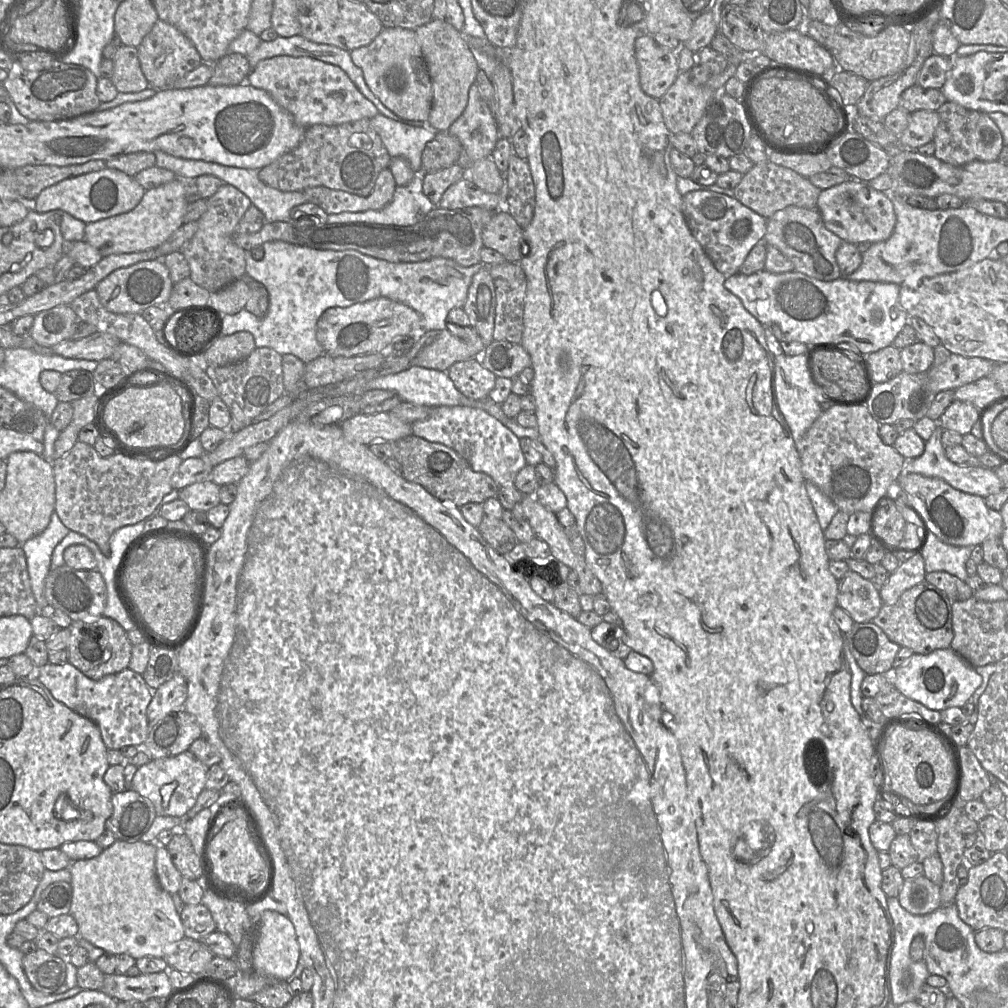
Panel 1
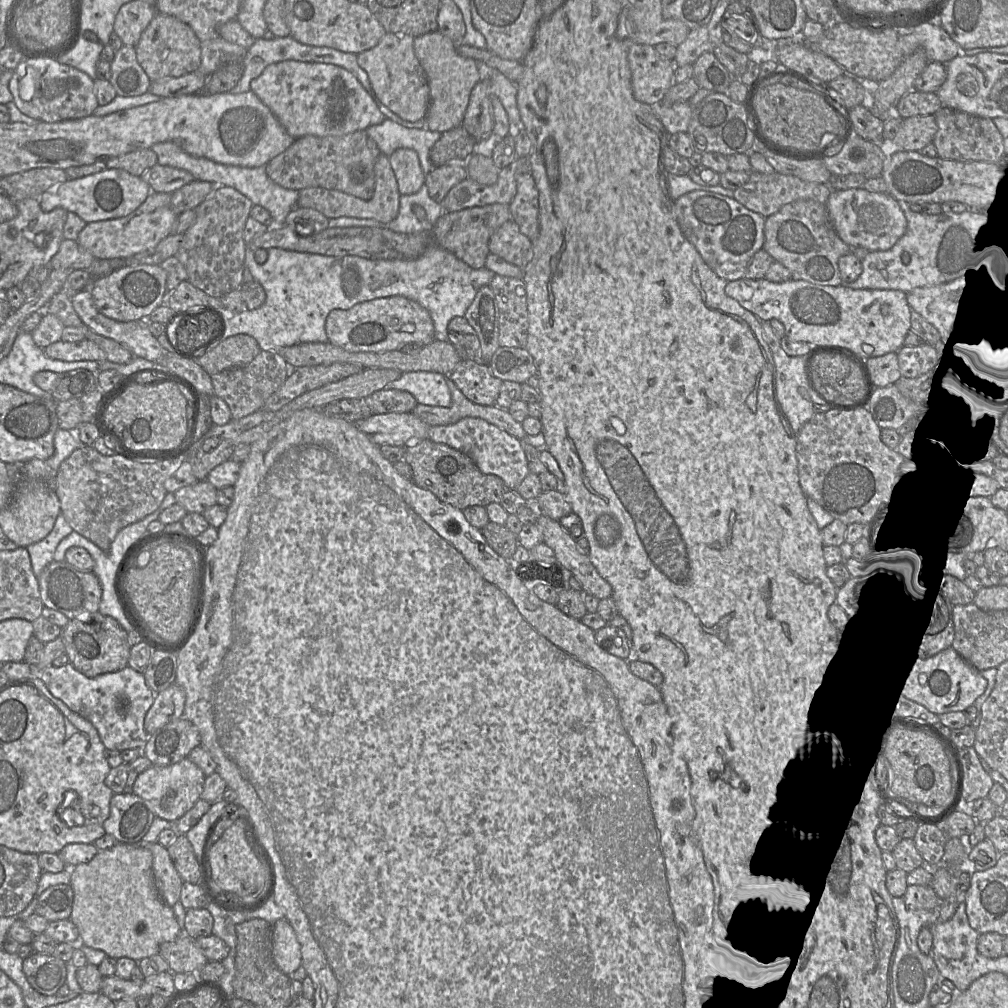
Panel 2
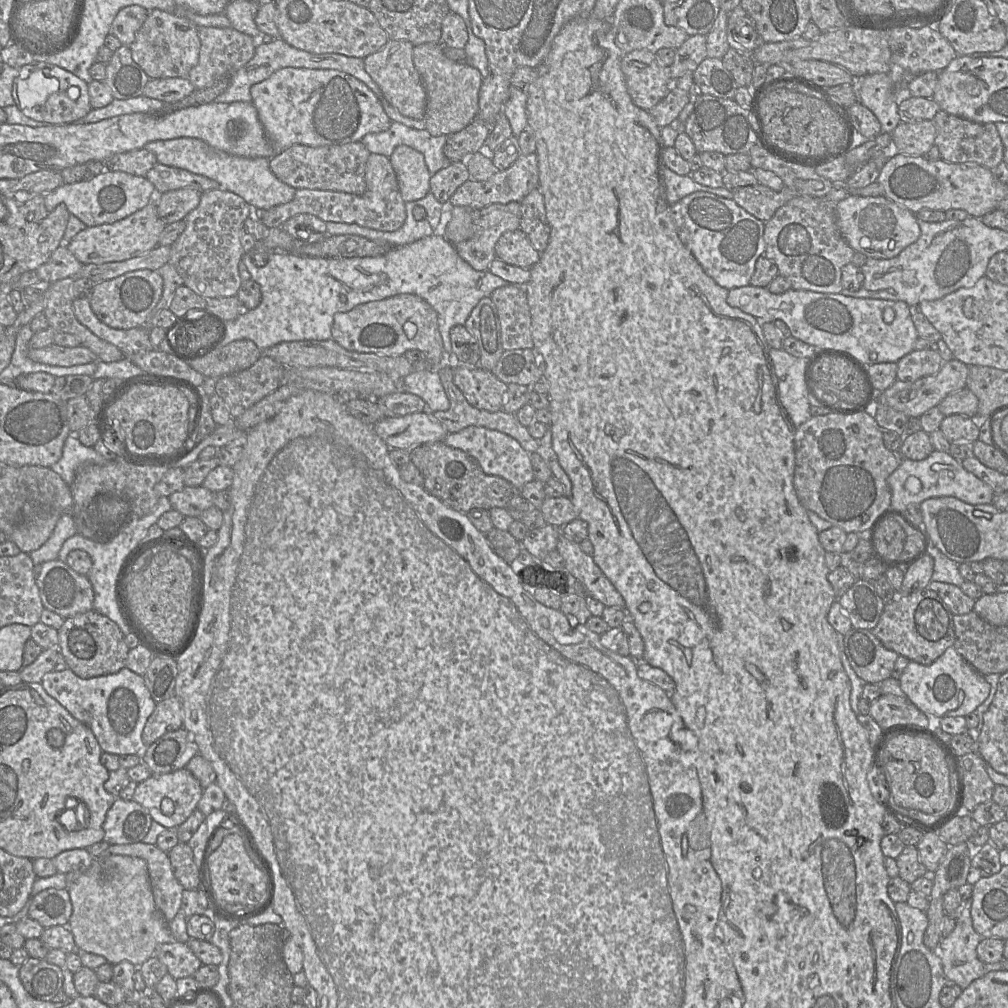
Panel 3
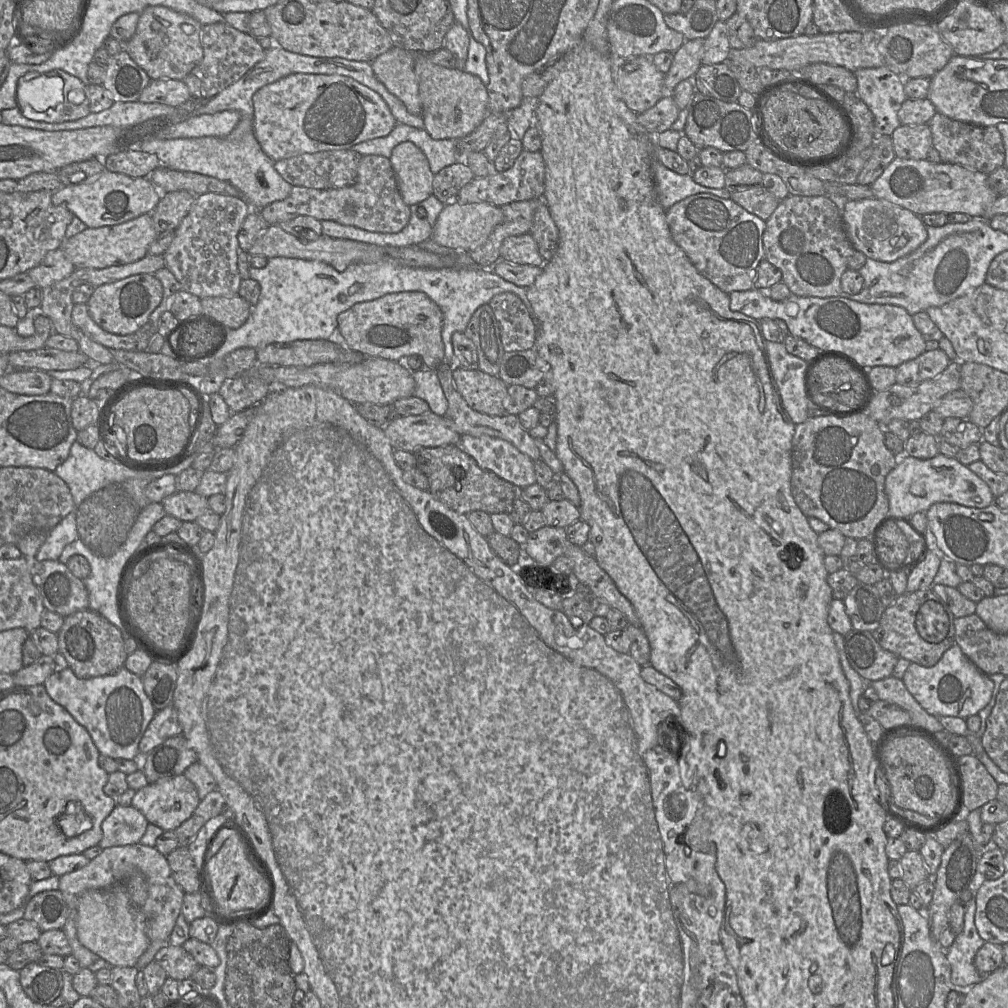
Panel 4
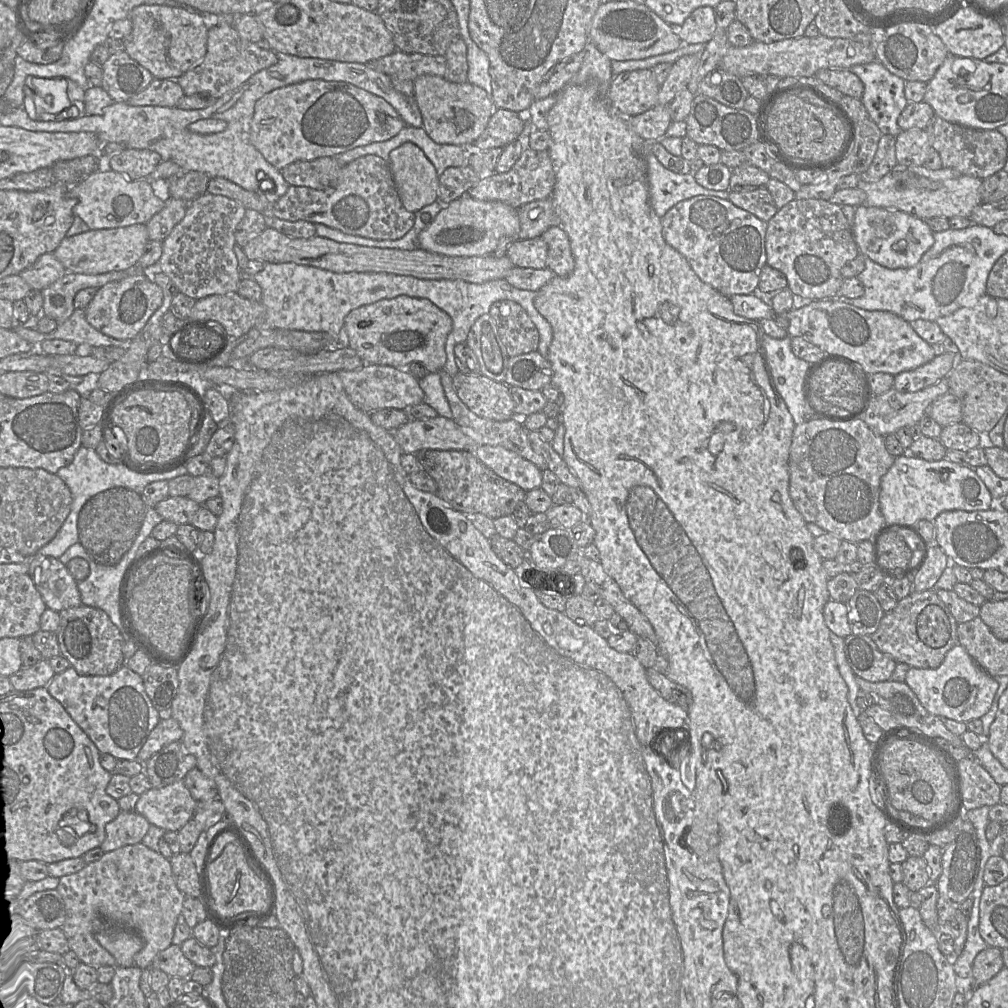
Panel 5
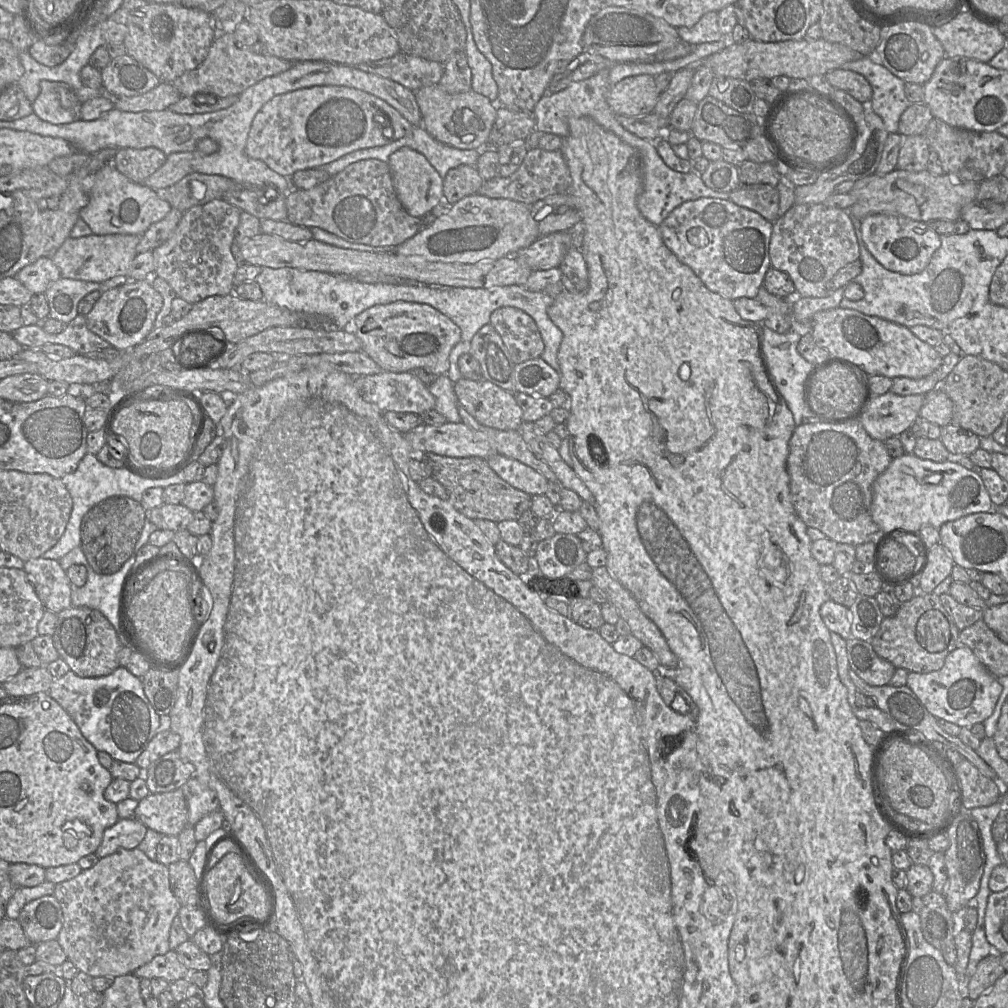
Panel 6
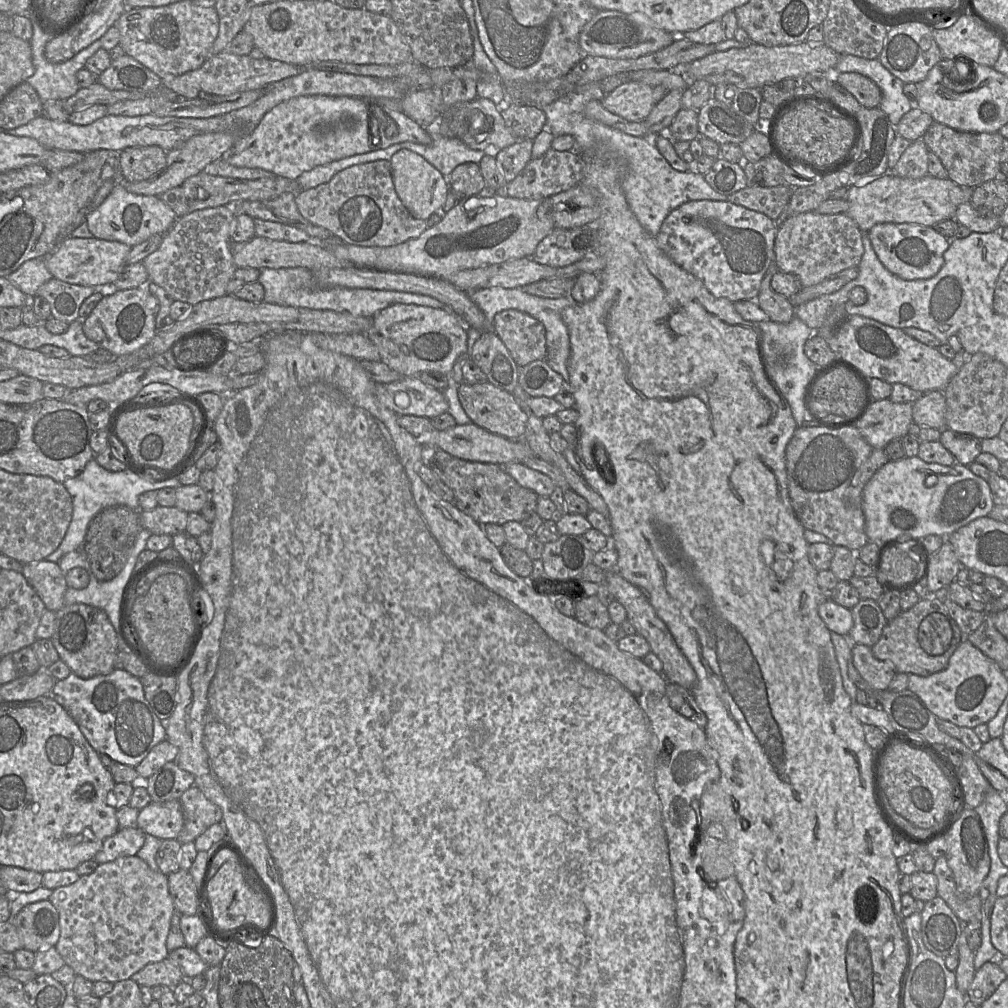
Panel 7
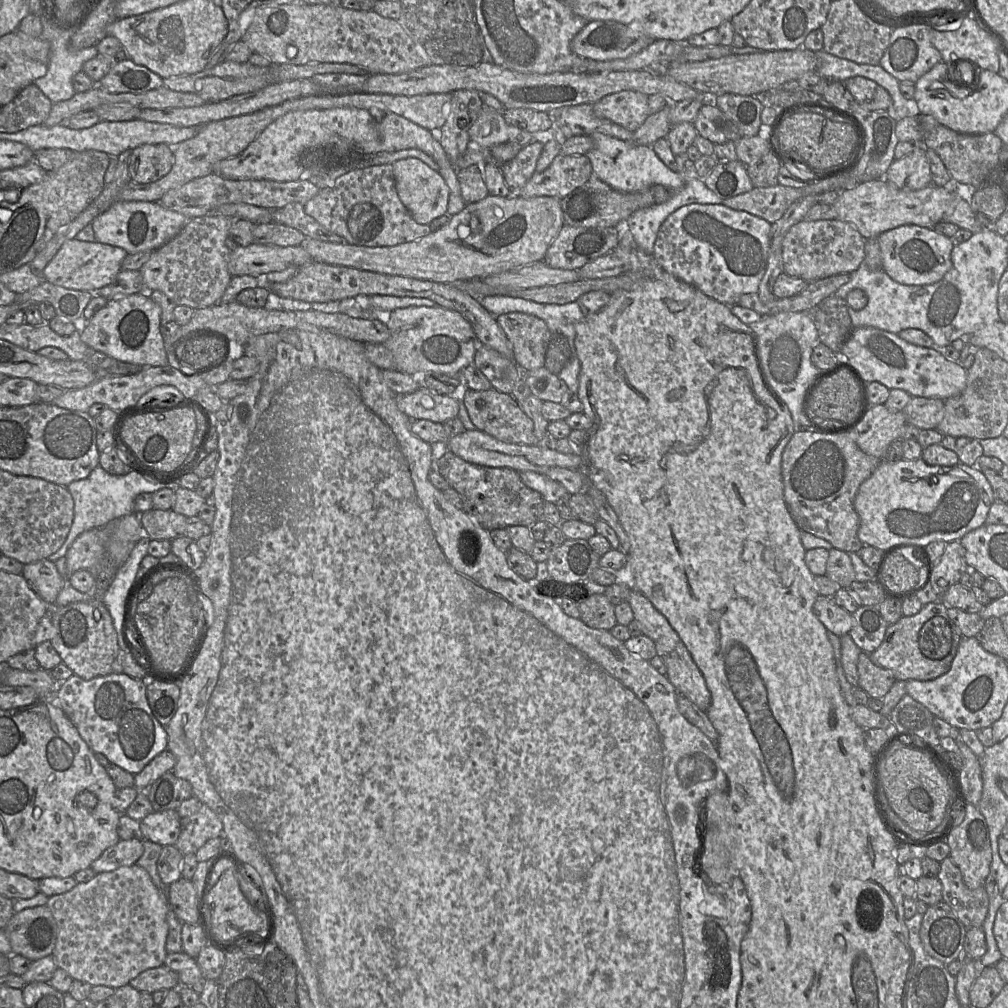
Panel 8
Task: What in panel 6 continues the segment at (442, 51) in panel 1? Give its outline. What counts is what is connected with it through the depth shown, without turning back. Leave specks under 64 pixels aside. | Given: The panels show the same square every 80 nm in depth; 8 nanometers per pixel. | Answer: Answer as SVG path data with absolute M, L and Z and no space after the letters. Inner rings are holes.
M439 84L422 87L414 92L422 115L423 128L431 137L458 149L470 150L480 148L484 151L490 148L486 143L497 115L494 102L491 102L487 97L476 93L472 89L459 94L450 94Z

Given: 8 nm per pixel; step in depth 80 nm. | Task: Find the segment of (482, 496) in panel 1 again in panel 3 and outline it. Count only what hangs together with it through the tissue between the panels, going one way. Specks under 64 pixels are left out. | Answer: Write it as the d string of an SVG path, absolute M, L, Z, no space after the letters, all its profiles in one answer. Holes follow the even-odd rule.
M443 441L414 445L409 450L409 456L423 476L424 489L456 511L466 513L474 508L505 508L516 492L508 481L500 476L484 473L471 456Z

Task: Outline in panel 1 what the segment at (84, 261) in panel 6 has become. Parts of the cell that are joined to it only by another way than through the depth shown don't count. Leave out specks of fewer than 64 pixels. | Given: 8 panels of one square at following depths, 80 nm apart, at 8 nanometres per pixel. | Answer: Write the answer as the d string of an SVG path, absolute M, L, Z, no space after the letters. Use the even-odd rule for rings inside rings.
M186 180L171 182L145 191L138 205L129 212L87 223L84 241L97 249L102 257L154 249L167 240L182 224L188 206L185 199Z

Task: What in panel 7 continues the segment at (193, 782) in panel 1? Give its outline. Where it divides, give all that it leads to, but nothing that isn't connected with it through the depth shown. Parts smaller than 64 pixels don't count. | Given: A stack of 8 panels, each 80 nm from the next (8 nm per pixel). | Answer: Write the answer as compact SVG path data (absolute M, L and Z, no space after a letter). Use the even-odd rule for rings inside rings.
M180 800L150 802L139 810L137 827L159 839L177 839L183 829L184 815Z

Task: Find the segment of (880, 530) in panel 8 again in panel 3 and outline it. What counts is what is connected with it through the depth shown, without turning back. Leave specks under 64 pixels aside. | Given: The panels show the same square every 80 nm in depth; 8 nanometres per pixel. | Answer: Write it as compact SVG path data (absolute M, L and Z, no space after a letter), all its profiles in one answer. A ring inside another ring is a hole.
M934 450L927 458L915 461L903 458L898 468L888 477L891 490L890 510L897 515L911 504L920 505L934 497L951 496L971 505L991 504L995 493L984 481L967 471L950 453Z

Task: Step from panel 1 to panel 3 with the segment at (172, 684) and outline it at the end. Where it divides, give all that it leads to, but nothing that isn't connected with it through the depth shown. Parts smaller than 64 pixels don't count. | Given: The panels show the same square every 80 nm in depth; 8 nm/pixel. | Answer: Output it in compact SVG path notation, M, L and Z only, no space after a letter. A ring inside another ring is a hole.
M176 695L158 702L147 719L142 740L146 746L152 744L164 734L183 727L183 706Z

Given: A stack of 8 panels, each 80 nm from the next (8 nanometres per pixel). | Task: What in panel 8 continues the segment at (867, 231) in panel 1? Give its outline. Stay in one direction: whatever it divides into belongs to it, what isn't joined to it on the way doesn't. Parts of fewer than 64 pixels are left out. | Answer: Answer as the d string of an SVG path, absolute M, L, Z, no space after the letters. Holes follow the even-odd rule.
M903 225L881 233L877 240L882 256L882 270L900 284L933 284L941 280L952 267L951 252L954 243L934 228Z

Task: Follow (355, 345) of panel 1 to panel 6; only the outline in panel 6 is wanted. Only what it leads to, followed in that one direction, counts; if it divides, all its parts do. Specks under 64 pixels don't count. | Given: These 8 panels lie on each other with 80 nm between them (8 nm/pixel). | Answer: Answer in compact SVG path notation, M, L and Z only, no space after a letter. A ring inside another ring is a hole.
M402 300L365 309L354 318L350 329L360 340L361 351L383 370L392 372L411 372L426 367L437 375L447 374L449 354L461 339L460 327L438 309Z

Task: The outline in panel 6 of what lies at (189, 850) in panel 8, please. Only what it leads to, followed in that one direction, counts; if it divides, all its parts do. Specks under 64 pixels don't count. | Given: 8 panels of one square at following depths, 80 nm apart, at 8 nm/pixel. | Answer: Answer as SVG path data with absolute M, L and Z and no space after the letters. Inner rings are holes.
M191 777L182 787L188 805L188 825L195 826L203 817L220 809L215 791Z

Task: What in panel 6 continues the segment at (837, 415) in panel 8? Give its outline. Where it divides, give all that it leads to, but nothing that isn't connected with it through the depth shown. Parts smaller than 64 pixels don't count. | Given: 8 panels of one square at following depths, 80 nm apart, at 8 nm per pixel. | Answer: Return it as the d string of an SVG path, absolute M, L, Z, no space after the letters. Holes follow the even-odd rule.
M840 361L810 374L807 402L810 409L827 421L840 421L862 405L865 391L850 363Z

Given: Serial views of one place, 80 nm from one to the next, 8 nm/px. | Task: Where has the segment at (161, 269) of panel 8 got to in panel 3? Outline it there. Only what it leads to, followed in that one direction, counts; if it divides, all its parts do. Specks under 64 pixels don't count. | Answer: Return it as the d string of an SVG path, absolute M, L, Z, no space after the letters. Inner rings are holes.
M220 188L202 194L199 205L186 216L185 230L171 245L169 262L185 286L204 298L237 295L242 283L238 266L244 254L240 232L250 215L253 207L233 192Z

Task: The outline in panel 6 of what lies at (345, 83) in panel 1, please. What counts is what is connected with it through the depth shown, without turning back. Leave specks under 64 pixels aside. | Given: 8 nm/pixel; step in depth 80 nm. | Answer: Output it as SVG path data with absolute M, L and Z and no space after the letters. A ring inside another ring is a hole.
M314 86L268 101L253 119L245 153L291 178L299 170L318 168L353 151L401 139L413 127L398 110L372 94L346 86Z

